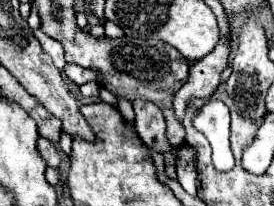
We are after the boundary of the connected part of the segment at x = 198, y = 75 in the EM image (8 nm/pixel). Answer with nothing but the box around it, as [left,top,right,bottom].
[174,43,230,119]

